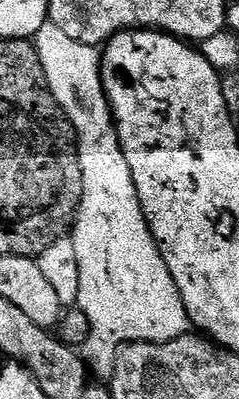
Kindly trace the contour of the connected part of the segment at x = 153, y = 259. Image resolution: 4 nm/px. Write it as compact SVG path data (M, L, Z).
M47 23L37 32L35 44L39 59L43 63L43 71L47 75L49 89L55 95L58 103L61 104L61 110L69 116L69 121L73 124L74 131L77 132L77 154L80 159L81 170L83 171L83 195L81 196L81 206L77 212L77 219L71 226L71 238L73 237L71 251L79 263L79 299L77 300L76 308L78 310L81 309L86 323L89 324L89 338L85 341L85 353L83 352L84 360L92 372L94 369L102 377L101 379L108 379L113 375L113 364L117 362L117 354L122 347L136 341L174 341L176 337L184 337L191 329L189 316L183 307L183 299L179 295L179 287L175 287L175 279L171 279L171 271L163 259L161 249L151 235L149 224L145 222L145 216L139 203L139 195L135 191L135 179L131 175L131 167L127 167L127 159L123 155L123 147L119 143L117 124L113 122L113 112L109 110L109 100L105 98L105 88L101 82L101 53L94 46L87 43L79 43L79 39L70 39L66 32L59 31L59 27L55 27L51 23Z

